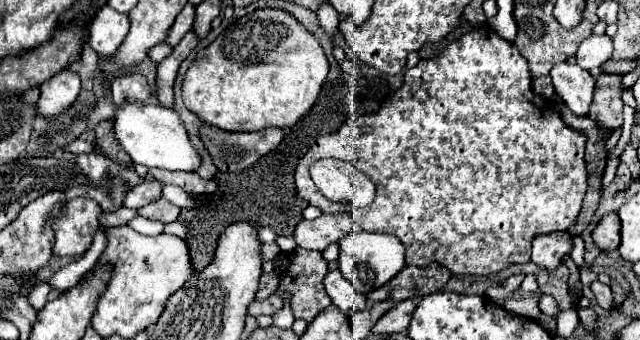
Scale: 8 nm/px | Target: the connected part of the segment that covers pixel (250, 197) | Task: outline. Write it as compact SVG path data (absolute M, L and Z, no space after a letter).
M340 74L334 82L324 84L318 102L308 110L308 114L300 118L300 122L290 128L290 132L284 136L284 142L280 142L276 150L266 154L256 166L250 166L248 170L238 174L216 174L214 180L218 182L218 190L212 194L194 196L194 206L184 208L178 218L184 226L188 226L184 240L188 242L194 272L200 272L210 264L220 234L234 222L246 220L258 226L276 228L276 232L282 236L292 236L298 222L304 220L302 210L308 206L308 202L296 194L292 182L296 162L308 152L308 146L312 146L316 138L336 132L344 122L352 118L378 110L388 94L388 82L380 74Z

